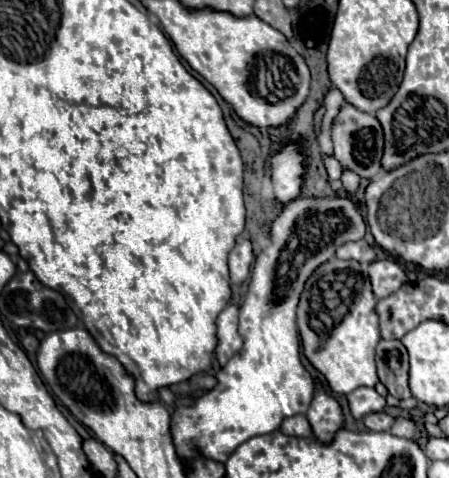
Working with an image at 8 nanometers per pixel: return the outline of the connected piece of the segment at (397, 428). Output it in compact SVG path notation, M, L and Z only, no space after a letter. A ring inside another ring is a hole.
M396 418L396 422L394 422L394 426L392 426L390 432L396 434L396 436L406 436L406 438L416 440L418 428L416 428L416 424L414 424L412 420L408 420L408 418Z

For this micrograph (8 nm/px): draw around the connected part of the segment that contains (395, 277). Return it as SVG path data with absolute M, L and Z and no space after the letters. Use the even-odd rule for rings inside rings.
M376 260L368 266L368 276L376 298L386 298L394 294L404 282L408 282L406 272L394 260Z

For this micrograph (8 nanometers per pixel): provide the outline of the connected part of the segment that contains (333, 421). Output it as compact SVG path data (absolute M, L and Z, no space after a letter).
M314 380L314 398L306 412L306 418L312 426L312 436L318 442L332 442L336 432L344 428L344 416L338 400L330 396L318 380Z

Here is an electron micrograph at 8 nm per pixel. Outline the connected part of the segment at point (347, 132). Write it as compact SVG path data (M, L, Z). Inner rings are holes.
M344 104L332 128L332 140L334 140L334 158L342 164L342 168L352 170L366 180L374 178L382 170L380 158L384 154L382 152L384 132L376 116L364 114L362 110L356 110L352 104Z

